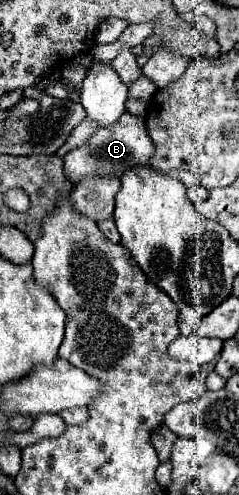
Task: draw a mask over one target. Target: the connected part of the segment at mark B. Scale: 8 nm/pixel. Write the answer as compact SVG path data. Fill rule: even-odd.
M124 112L118 118L118 122L114 122L112 126L98 128L82 146L70 150L64 156L64 172L66 172L66 178L74 186L80 184L88 176L116 176L116 178L120 178L126 170L130 170L134 166L150 166L152 154L154 154L154 144L152 144L152 138L148 136L144 118Z

